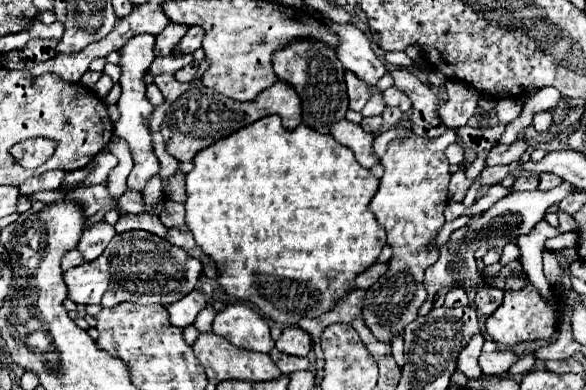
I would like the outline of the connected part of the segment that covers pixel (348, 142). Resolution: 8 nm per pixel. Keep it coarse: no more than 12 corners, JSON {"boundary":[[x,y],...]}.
{"boundary":[[341,120],[331,136],[353,150],[365,168],[379,164],[373,156],[373,134]]}

